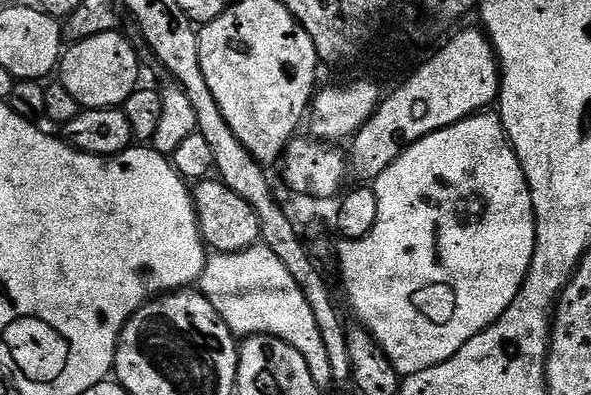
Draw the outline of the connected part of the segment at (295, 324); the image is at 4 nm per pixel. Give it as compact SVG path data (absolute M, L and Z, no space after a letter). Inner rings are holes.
M255 245L236 253L211 254L202 271L200 290L212 301L216 313L220 313L235 336L249 336L253 329L257 334L282 339L301 353L314 379L330 379L328 354L312 309L284 262L268 246Z

